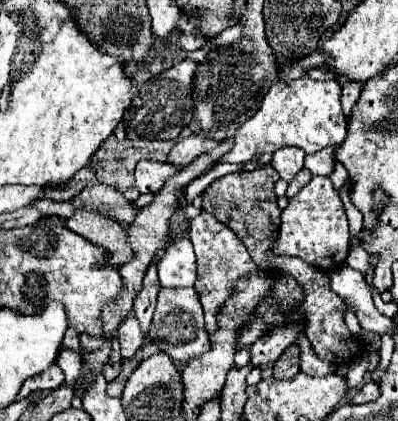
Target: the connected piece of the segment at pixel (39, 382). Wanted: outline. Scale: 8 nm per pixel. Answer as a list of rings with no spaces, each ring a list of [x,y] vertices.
[[[53,364],[49,370],[45,370],[45,372],[41,372],[39,376],[33,376],[33,378],[29,378],[23,386],[21,386],[21,390],[19,390],[19,394],[17,394],[17,400],[21,400],[23,396],[27,396],[27,394],[31,394],[31,392],[35,392],[35,390],[55,390],[55,388],[59,388],[61,384],[63,384],[63,374],[61,374],[61,368],[57,366],[57,364]]]

